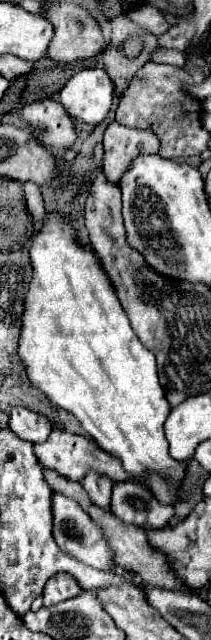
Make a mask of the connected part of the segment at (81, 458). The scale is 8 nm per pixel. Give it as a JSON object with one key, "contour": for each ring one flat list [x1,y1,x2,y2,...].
{"contour":[[54,429,44,443,34,445,34,453,38,457,38,463,44,469,56,469,60,475,64,475,66,479,72,479,72,481,82,481,90,469,96,469,98,473,108,475,112,481,132,479,132,475,128,475,128,471,124,471,124,467,120,467,120,459,112,459,112,455,100,451,100,447,96,447,96,443,84,435,72,435,72,433]]}

